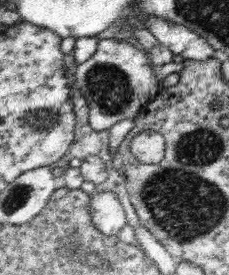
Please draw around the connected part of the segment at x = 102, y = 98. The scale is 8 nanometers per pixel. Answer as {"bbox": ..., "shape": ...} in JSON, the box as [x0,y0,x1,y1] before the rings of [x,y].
{"bbox":[74,38,155,130],"shape":[[[122,38],[98,41],[95,53],[84,62],[78,63],[74,70],[76,70],[76,84],[78,84],[82,97],[90,108],[90,123],[95,130],[110,129],[118,120],[135,118],[149,102],[147,100],[148,93],[155,85],[155,78],[147,53]]]}

